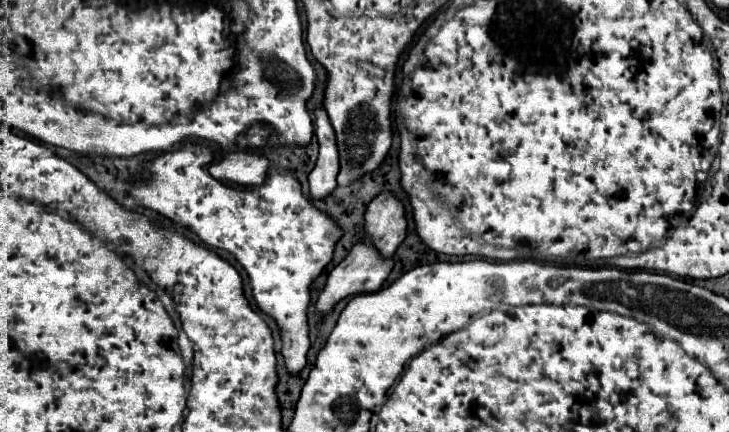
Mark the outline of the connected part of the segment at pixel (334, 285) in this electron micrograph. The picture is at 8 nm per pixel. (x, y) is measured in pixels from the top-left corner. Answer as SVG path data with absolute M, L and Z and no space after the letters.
M357 242L357 244L351 248L351 252L345 256L345 260L343 260L341 264L337 264L337 266L329 272L327 282L325 282L325 288L321 290L321 294L319 294L317 302L315 302L315 314L317 314L317 318L319 318L319 320L325 318L327 312L329 312L339 300L343 300L343 298L347 298L347 296L355 296L355 294L379 290L381 284L385 282L385 278L389 276L391 268L393 268L393 260L383 260L369 242L365 242L365 244Z

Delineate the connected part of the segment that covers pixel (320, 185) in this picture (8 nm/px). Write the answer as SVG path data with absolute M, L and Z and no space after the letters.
M315 110L315 136L319 140L319 158L309 174L309 192L315 200L323 200L337 188L335 178L339 172L335 132L325 110Z

